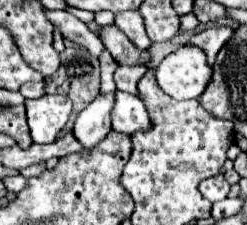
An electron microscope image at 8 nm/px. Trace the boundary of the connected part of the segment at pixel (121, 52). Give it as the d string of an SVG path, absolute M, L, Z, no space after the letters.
M114 24L102 26L98 36L118 64L144 64L148 60L148 52L140 52Z

